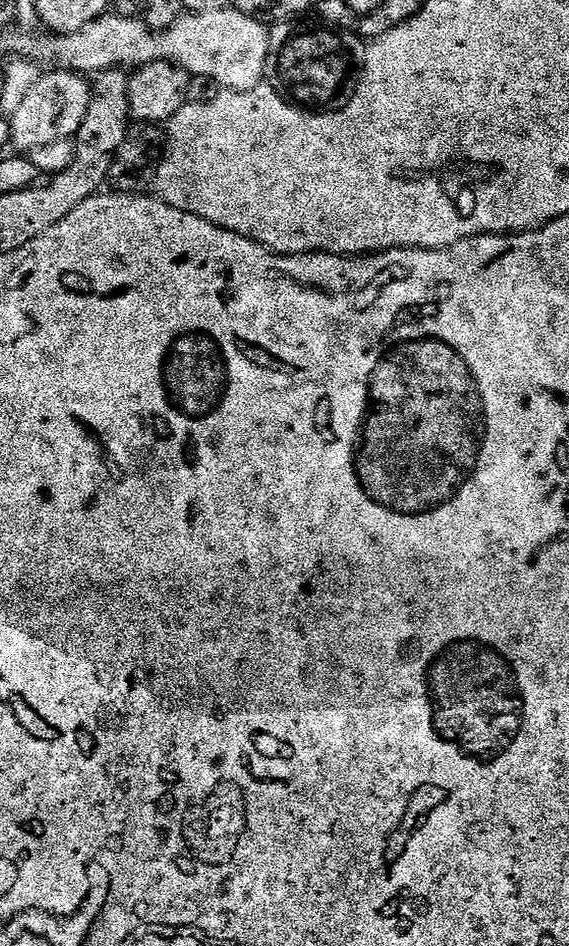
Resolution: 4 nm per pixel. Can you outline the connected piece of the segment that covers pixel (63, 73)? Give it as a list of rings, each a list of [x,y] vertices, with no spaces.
[[[48,70],[48,72],[39,77],[33,84],[31,90],[24,95],[22,106],[18,106],[18,110],[11,113],[10,123],[12,125],[11,147],[20,154],[35,154],[42,146],[50,146],[59,140],[70,140],[75,137],[80,128],[84,125],[86,114],[92,105],[92,97],[94,95],[93,85],[87,84],[85,77],[79,72],[71,70]]]

